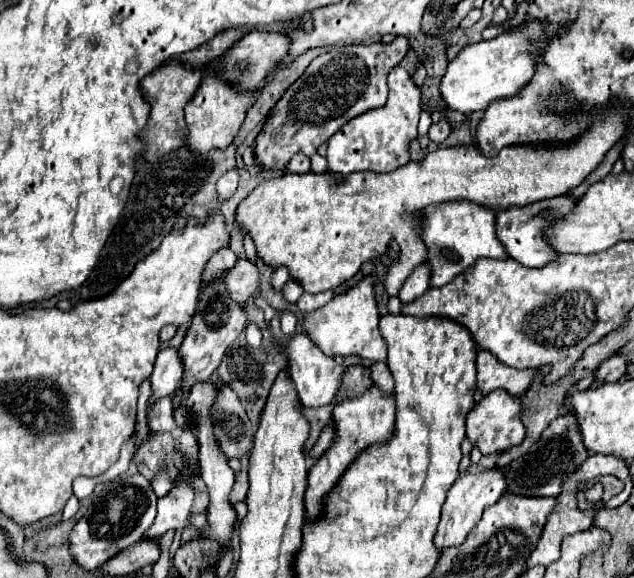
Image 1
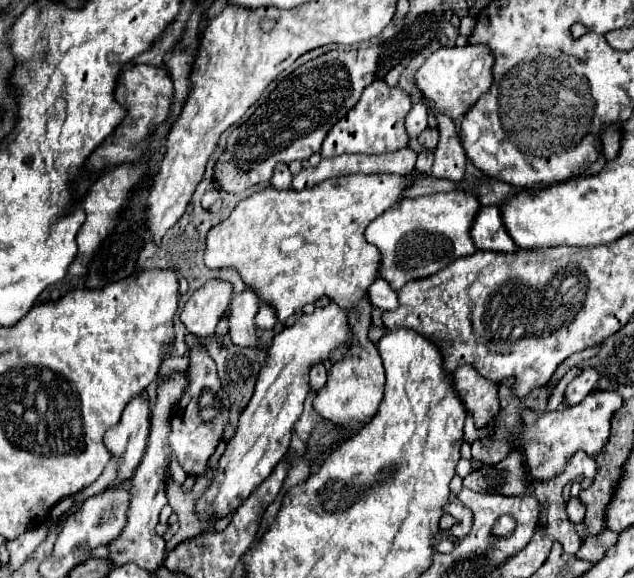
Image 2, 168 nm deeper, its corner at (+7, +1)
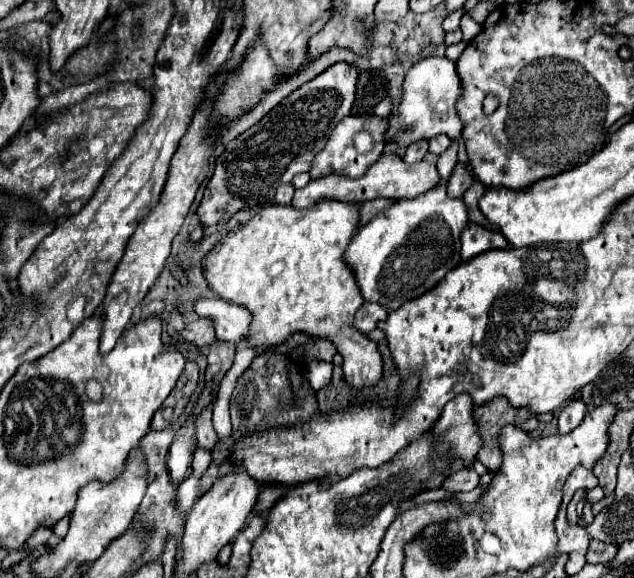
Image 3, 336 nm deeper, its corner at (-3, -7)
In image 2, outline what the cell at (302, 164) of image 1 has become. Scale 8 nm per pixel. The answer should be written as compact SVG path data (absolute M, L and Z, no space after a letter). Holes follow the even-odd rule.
M278 163L276 169L274 169L274 175L272 175L272 185L276 189L288 189L290 183L292 183L292 173L290 173L288 165Z

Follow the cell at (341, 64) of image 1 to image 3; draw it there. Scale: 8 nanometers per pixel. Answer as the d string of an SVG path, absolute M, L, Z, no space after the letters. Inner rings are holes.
M338 63L316 79L304 83L260 123L232 139L216 159L216 169L206 185L202 203L196 211L204 229L222 221L224 213L234 215L246 207L270 205L280 185L290 183L296 173L310 171L312 159L322 151L328 135L344 117L350 115L356 99L356 67Z

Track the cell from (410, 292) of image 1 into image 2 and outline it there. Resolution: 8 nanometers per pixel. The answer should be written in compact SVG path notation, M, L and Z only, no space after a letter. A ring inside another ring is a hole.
M376 279L370 285L370 301L374 307L380 307L382 311L394 311L398 307L398 293L386 283L386 279Z

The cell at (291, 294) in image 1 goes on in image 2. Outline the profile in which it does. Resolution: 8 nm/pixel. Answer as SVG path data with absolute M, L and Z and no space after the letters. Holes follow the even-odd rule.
M268 303L260 305L260 311L256 315L256 327L258 329L272 329L276 325L276 309Z

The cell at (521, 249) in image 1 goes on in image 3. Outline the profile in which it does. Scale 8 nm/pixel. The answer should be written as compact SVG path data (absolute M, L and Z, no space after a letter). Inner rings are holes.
M466 225L462 235L460 235L462 247L460 247L460 257L464 261L490 251L490 249L504 249L508 247L508 241L504 239L504 235L500 235L498 231L488 231L480 225Z

